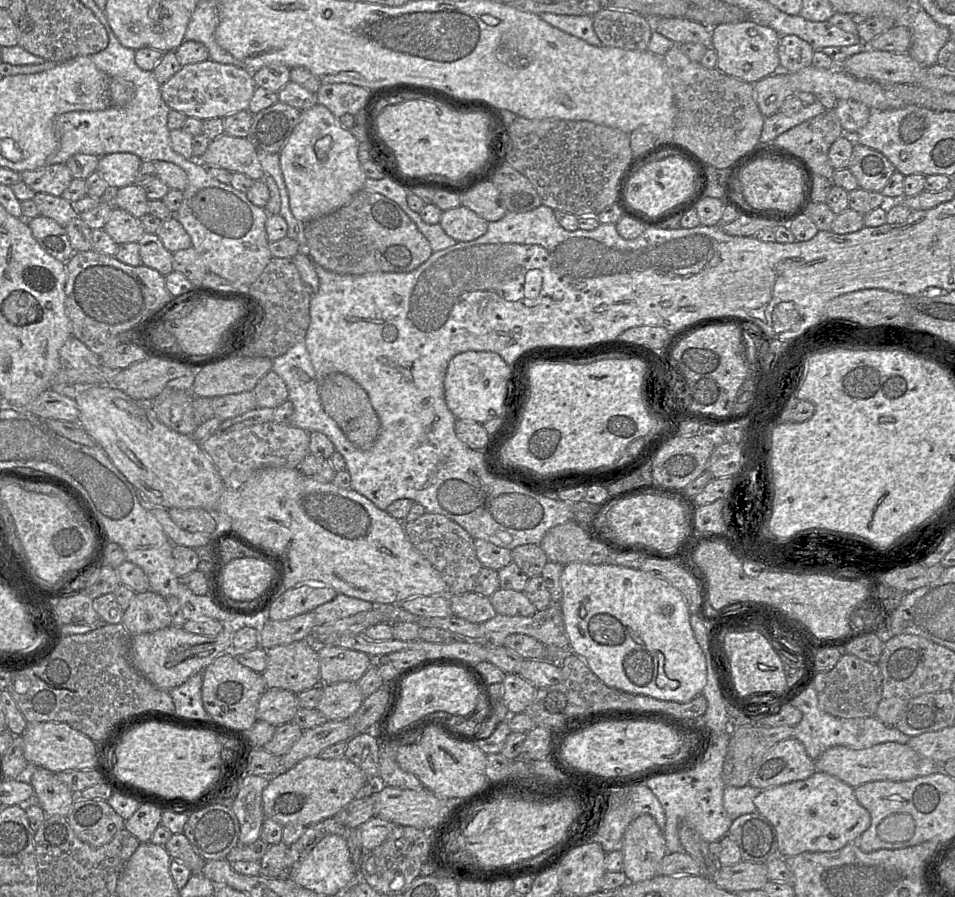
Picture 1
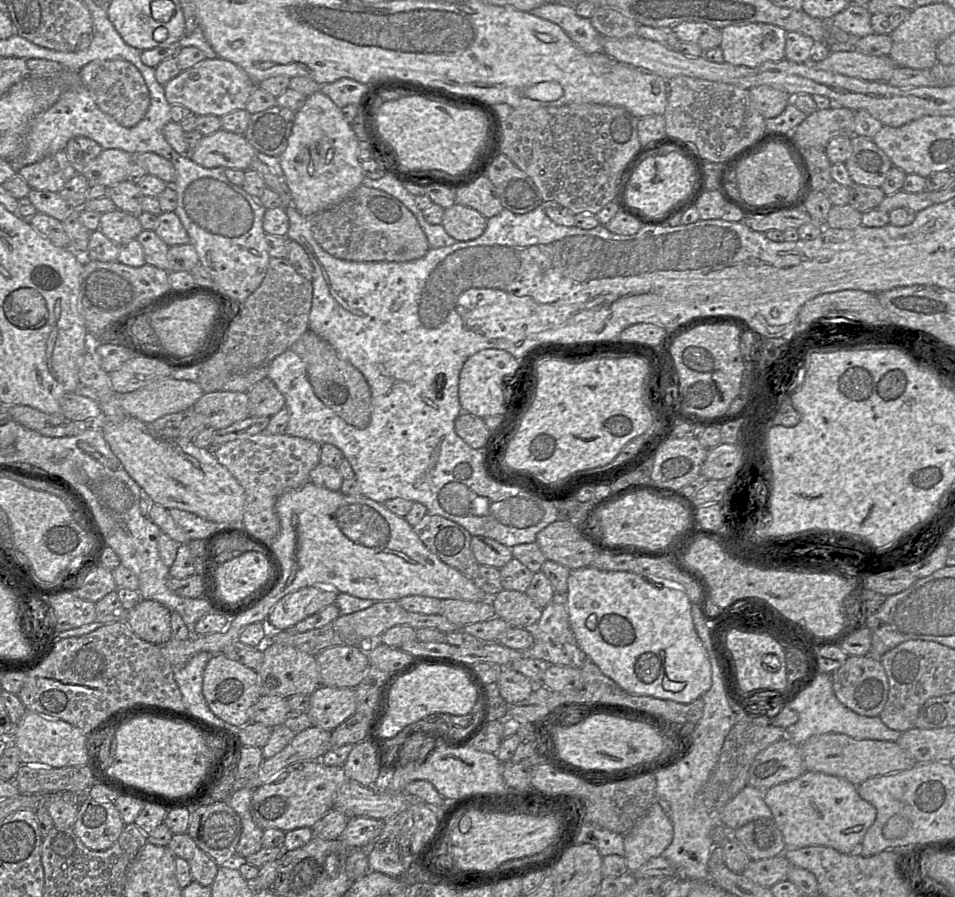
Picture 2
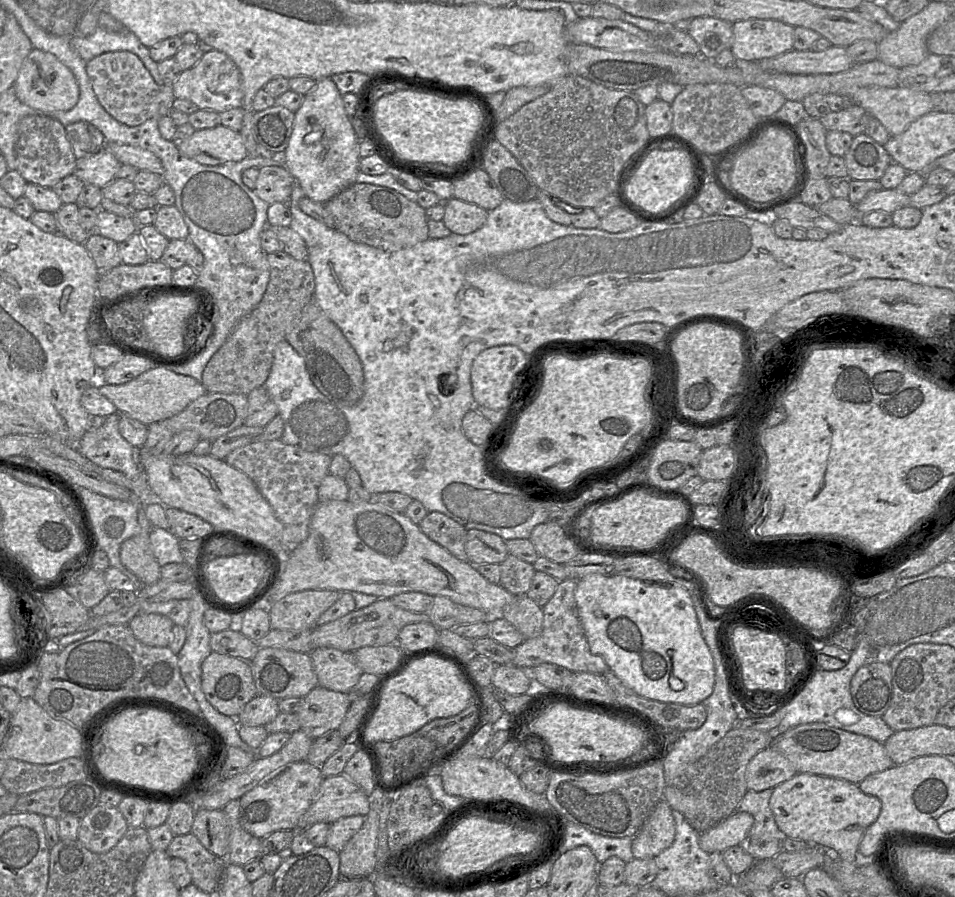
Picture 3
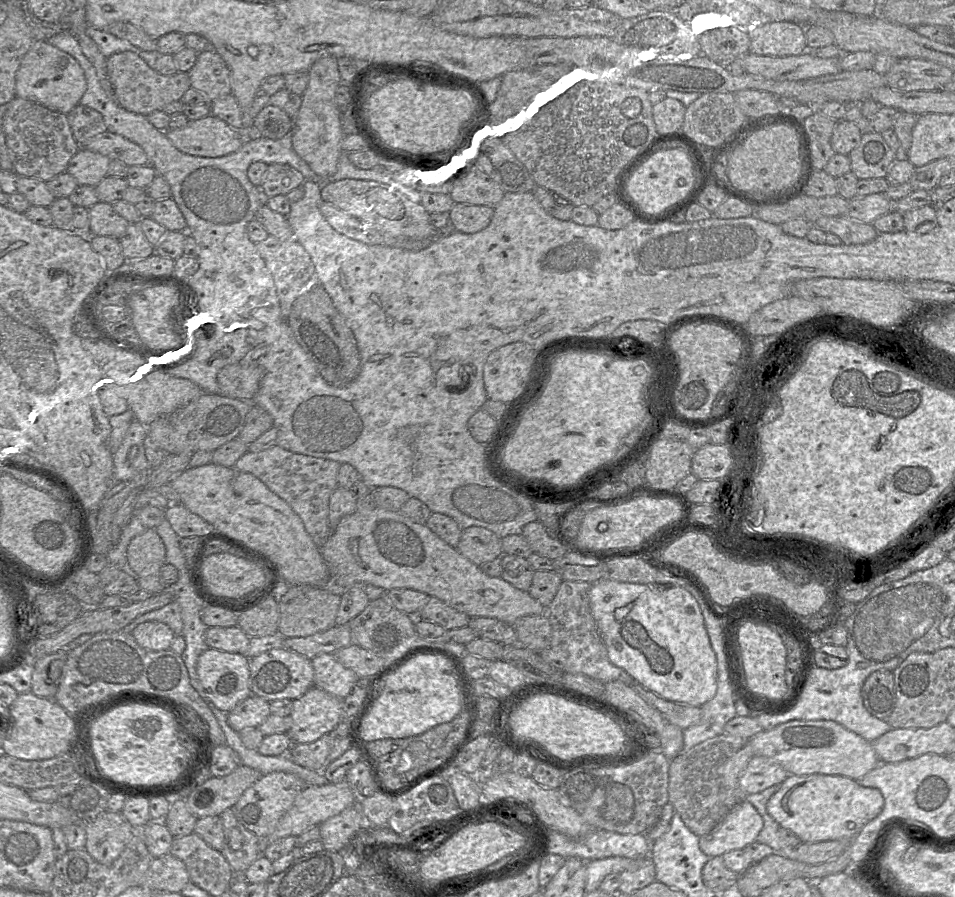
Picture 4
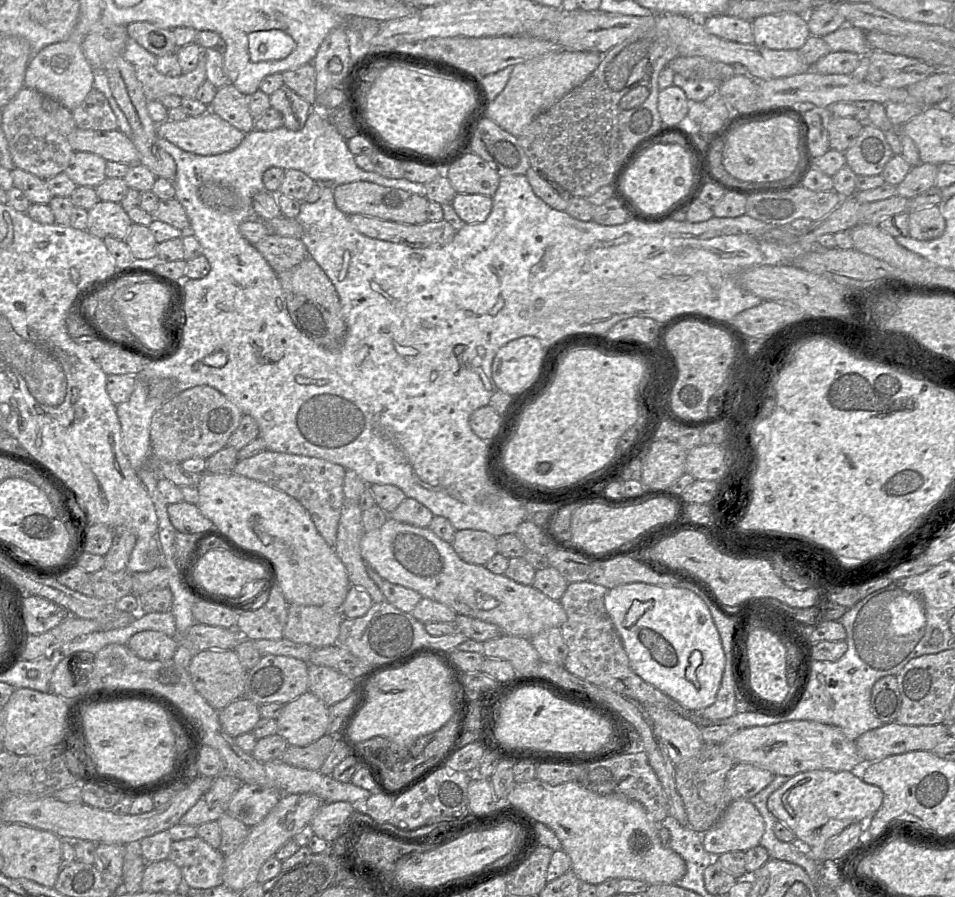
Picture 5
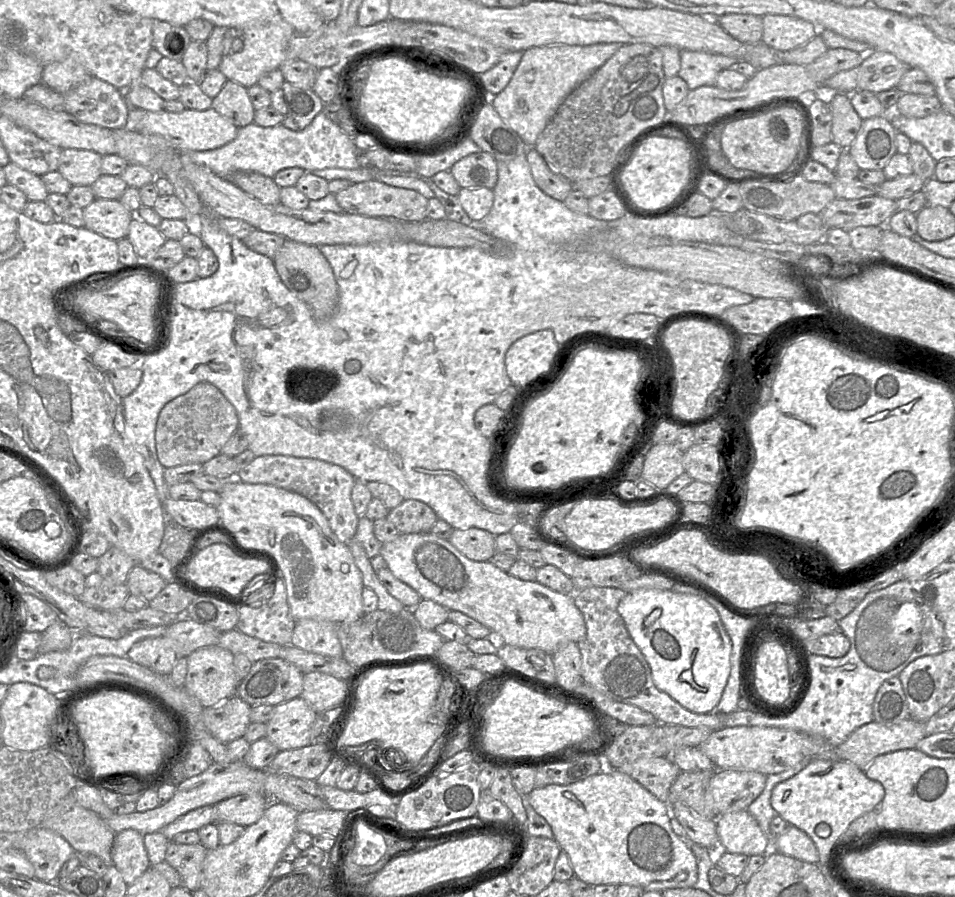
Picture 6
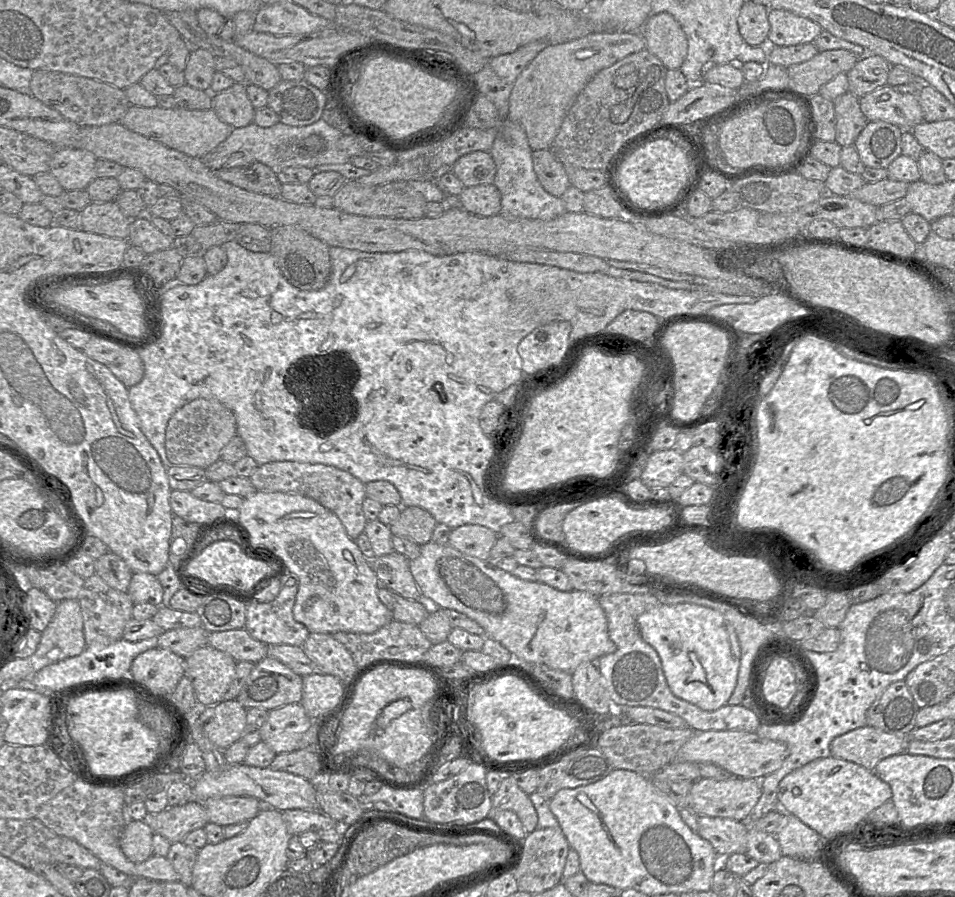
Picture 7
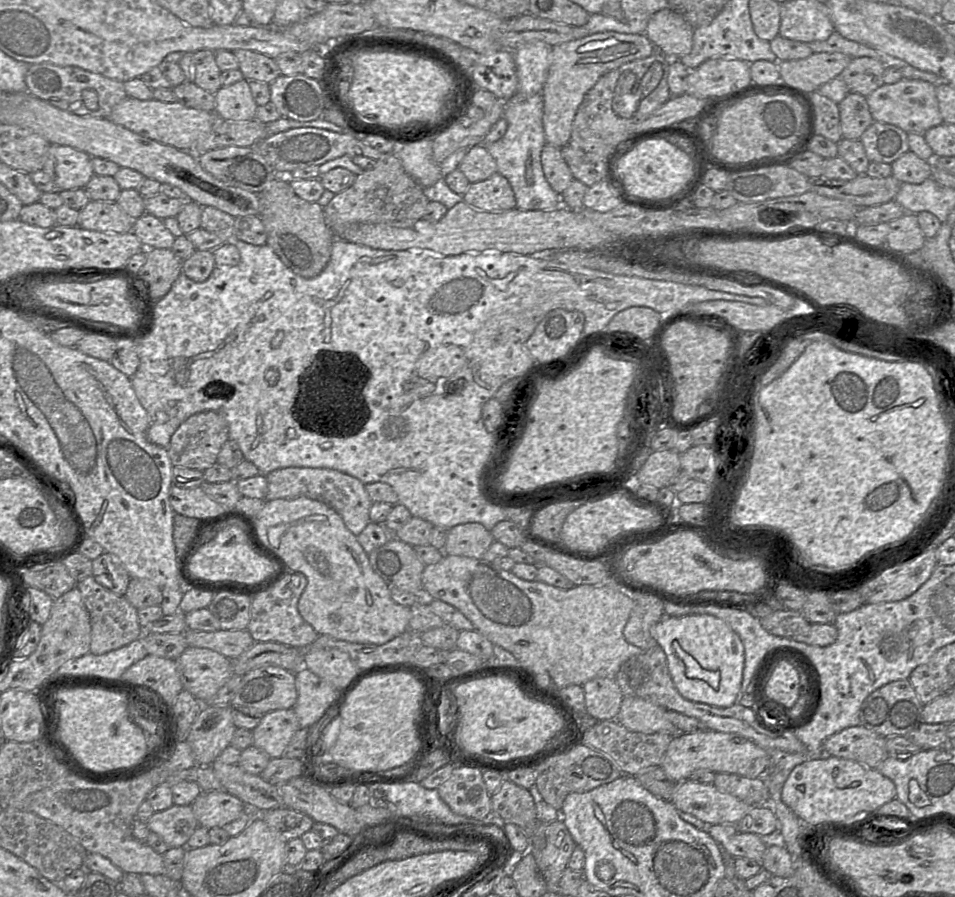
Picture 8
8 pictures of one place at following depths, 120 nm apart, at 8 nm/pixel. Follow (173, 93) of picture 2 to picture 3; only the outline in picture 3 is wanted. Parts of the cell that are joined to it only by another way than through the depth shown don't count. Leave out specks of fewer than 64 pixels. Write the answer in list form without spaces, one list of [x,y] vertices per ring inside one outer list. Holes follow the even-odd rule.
[[[212,49],[204,51],[201,59],[192,68],[182,71],[172,83],[176,99],[194,103],[198,109],[217,113],[241,107],[243,99],[241,74],[233,60],[223,52]]]

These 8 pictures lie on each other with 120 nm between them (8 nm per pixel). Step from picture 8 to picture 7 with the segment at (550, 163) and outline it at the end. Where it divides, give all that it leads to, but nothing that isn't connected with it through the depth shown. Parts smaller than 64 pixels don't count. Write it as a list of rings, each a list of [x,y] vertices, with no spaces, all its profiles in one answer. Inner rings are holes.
[[[550,149],[532,152],[533,168],[543,188],[555,197],[562,197],[570,187],[564,165]]]

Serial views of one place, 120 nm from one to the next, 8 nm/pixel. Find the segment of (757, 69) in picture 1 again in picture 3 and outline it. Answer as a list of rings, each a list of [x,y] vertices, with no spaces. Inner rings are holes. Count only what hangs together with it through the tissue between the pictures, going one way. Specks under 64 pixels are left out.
[[[749,19],[732,24],[733,42],[730,47],[737,62],[761,61],[777,57],[793,49],[794,27],[770,19]]]

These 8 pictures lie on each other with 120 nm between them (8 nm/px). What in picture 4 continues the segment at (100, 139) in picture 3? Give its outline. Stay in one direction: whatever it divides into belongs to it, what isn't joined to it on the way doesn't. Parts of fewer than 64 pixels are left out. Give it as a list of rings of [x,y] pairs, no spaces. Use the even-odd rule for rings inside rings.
[[[78,104],[67,117],[73,137],[80,147],[92,137],[107,131],[103,116],[92,108]]]

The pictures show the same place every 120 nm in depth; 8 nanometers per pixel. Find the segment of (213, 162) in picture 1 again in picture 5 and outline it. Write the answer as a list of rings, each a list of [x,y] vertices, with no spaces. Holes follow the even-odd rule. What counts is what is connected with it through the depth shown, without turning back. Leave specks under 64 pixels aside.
[[[209,110],[198,116],[187,116],[182,121],[157,125],[157,133],[180,149],[197,155],[211,156],[235,149],[245,134]]]

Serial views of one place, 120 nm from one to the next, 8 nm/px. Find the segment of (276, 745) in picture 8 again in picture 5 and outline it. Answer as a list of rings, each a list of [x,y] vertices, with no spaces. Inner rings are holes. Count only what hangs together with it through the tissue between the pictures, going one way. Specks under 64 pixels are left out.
[[[310,691],[283,706],[277,718],[278,732],[289,745],[308,746],[327,734],[329,725],[329,707]]]

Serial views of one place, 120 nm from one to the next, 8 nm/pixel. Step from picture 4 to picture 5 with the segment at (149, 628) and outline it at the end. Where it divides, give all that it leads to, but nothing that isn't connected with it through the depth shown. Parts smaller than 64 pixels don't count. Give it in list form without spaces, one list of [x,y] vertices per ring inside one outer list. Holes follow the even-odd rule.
[[[155,630],[139,631],[133,634],[126,643],[135,655],[150,661],[172,659],[178,645],[177,637],[170,637]]]

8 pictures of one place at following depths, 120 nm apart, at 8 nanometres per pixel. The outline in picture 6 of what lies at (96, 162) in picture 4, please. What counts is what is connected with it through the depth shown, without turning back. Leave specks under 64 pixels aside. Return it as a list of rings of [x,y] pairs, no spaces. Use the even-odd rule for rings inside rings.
[[[63,149],[58,172],[72,185],[91,186],[100,175],[102,156],[94,151]]]

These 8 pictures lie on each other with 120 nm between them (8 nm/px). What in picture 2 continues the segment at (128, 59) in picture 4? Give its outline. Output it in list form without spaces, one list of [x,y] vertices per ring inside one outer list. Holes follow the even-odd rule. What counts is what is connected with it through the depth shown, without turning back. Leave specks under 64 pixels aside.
[[[95,60],[86,64],[79,74],[99,109],[121,126],[131,128],[143,119],[150,105],[150,94],[142,74],[133,64],[123,60]]]

